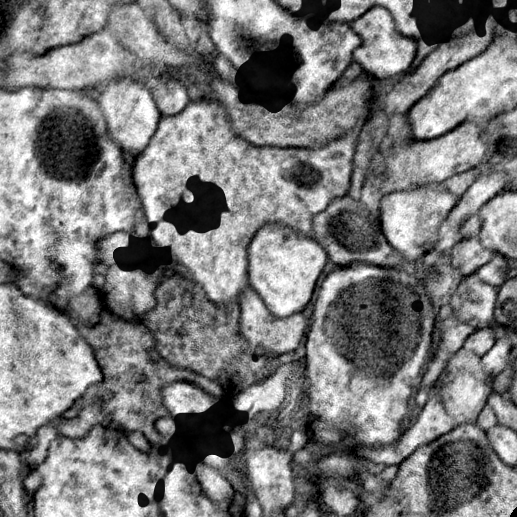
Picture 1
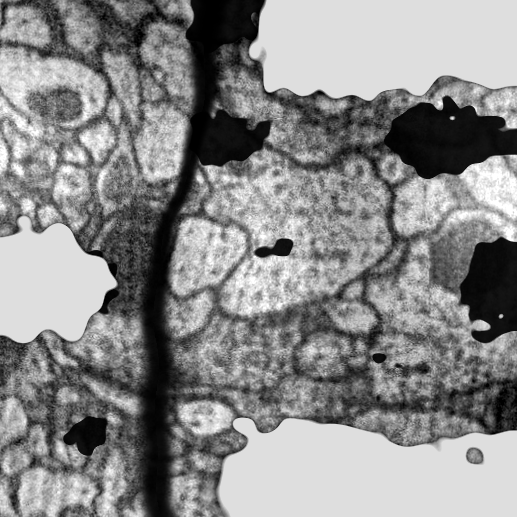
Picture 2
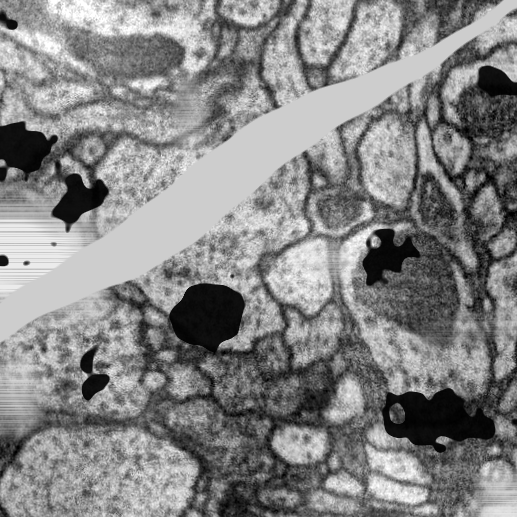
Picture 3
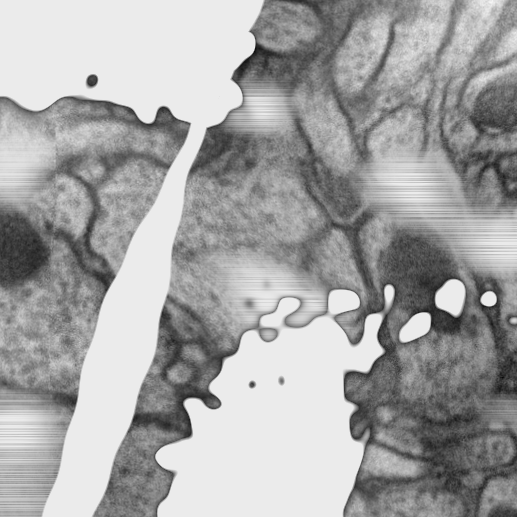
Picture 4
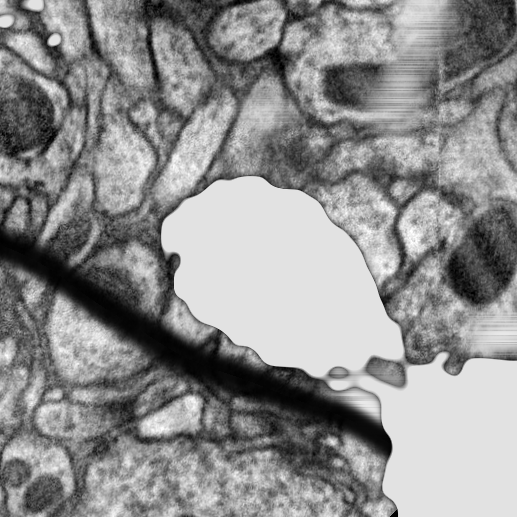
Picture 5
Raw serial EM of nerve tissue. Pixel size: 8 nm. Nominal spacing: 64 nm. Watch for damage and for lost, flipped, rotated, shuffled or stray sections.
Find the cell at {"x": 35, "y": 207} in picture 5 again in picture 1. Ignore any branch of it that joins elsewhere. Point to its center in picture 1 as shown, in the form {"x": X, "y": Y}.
{"x": 496, "y": 273}

